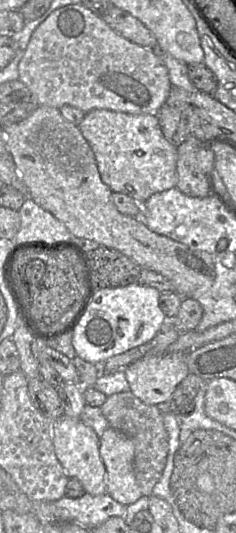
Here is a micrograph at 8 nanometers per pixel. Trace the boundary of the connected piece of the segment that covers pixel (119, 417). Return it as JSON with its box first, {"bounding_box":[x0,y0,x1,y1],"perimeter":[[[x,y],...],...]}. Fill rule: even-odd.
{"bounding_box":[101,391,169,497],"perimeter":[[[131,391],[108,396],[101,406],[109,425],[124,433],[134,443],[134,473],[144,497],[152,496],[152,490],[162,476],[169,451],[169,436],[164,425],[164,415],[156,405],[143,403]]]}

